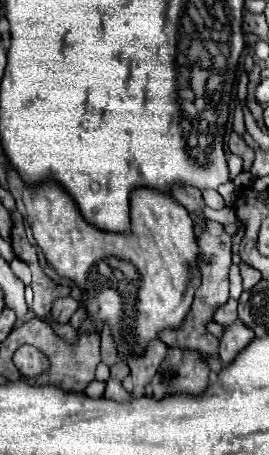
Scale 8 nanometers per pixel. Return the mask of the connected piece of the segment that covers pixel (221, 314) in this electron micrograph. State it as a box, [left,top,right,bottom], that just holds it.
[213,298,237,324]

